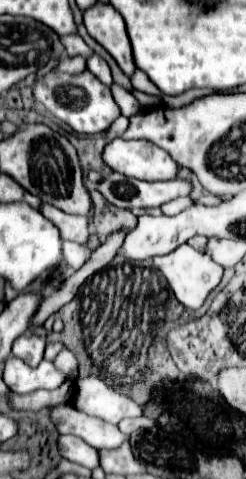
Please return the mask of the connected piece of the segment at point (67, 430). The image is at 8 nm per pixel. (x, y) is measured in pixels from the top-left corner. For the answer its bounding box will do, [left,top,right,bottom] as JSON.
[50,402,126,448]

